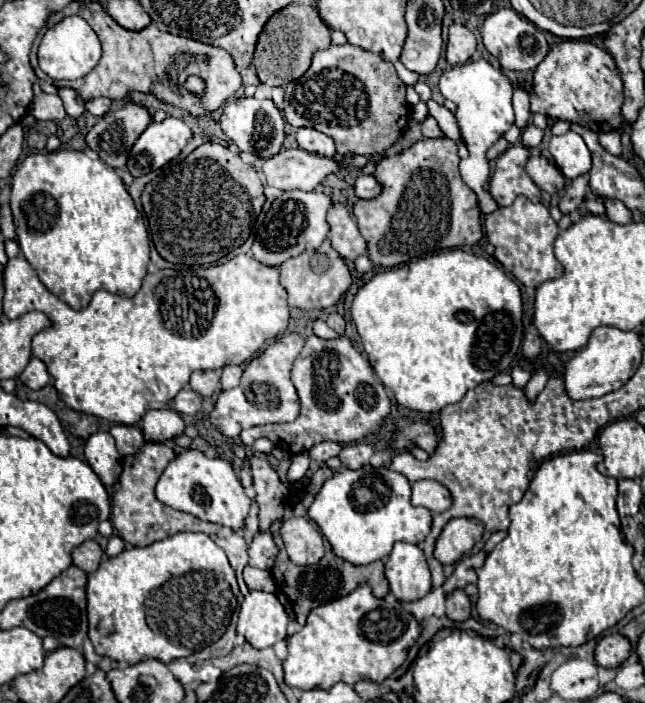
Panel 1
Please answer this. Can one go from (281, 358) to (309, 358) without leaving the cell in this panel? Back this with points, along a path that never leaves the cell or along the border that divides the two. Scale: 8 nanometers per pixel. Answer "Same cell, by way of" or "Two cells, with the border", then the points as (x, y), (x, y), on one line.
Two cells, with the border (245, 429), (269, 423), (290, 423), (298, 418), (301, 402), (298, 391), (291, 379), (291, 369), (294, 360), (300, 355), (304, 347), (305, 339)

